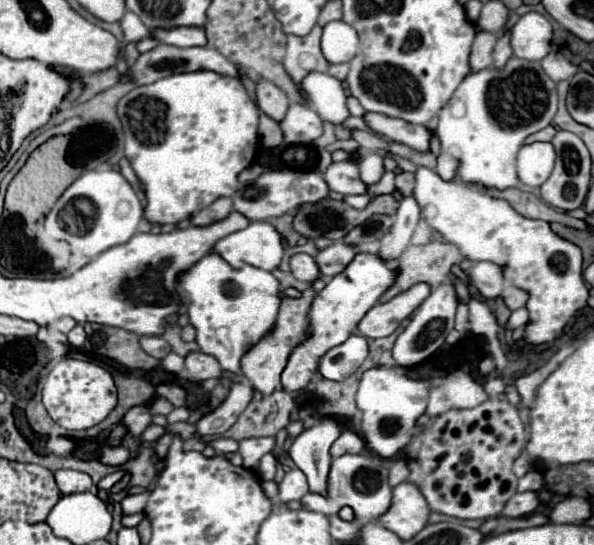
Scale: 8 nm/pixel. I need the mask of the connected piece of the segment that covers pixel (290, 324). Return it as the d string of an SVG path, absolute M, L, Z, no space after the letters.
M308 288L302 292L302 298L282 298L276 326L242 356L240 372L248 378L248 382L252 384L254 390L258 390L262 394L272 394L276 390L276 386L280 384L280 372L284 370L292 348L298 346L306 338L308 312L310 312L310 304L312 304L314 296L316 296L316 292L312 288Z

